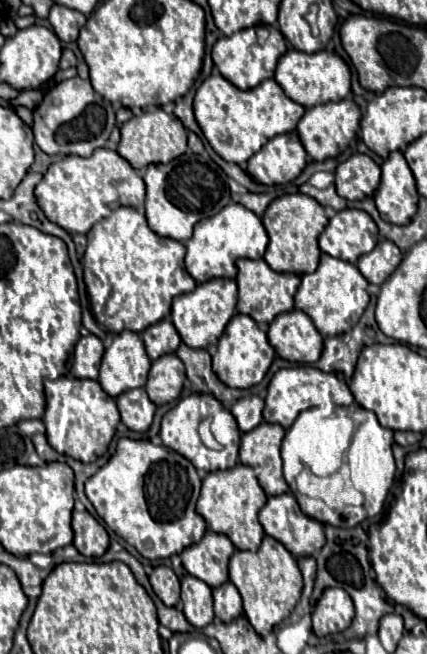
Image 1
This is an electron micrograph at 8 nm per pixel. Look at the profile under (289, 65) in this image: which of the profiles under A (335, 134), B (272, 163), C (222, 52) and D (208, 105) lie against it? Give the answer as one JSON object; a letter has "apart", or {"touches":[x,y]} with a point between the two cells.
{"A":{"touches":[328,101]},"B":"apart","C":{"touches":[277,62]},"D":{"touches":[287,95]}}

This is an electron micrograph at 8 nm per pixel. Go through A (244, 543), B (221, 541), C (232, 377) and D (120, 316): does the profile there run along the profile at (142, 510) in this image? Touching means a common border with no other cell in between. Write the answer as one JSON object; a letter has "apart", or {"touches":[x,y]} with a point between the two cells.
{"A":{"touches":[196,502]},"B":{"touches":[196,542]},"C":"apart","D":"apart"}

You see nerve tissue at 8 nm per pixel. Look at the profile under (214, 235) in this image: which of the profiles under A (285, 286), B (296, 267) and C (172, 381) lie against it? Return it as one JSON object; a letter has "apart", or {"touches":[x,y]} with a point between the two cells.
{"A":{"touches":[244,257]},"B":{"touches":[267,234]},"C":"apart"}

